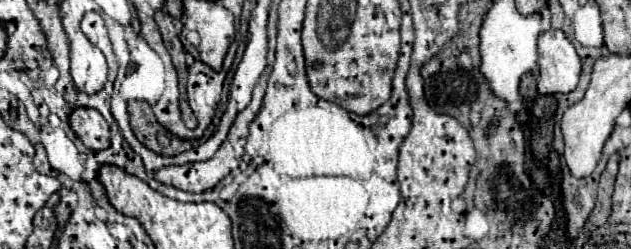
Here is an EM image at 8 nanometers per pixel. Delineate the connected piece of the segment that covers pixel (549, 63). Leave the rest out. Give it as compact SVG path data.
M563 30L543 32L539 38L539 80L541 94L571 92L581 76L581 58Z

